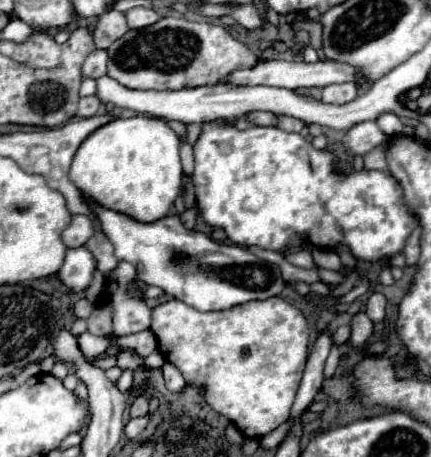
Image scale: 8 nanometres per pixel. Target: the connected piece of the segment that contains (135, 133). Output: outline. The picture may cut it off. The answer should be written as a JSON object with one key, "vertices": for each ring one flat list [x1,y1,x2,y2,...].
{"vertices":[[142,114,116,118,94,130,80,144,72,160,70,180,104,208,140,222,156,222,170,212,170,206,184,188,178,146,178,136,160,118]]}

